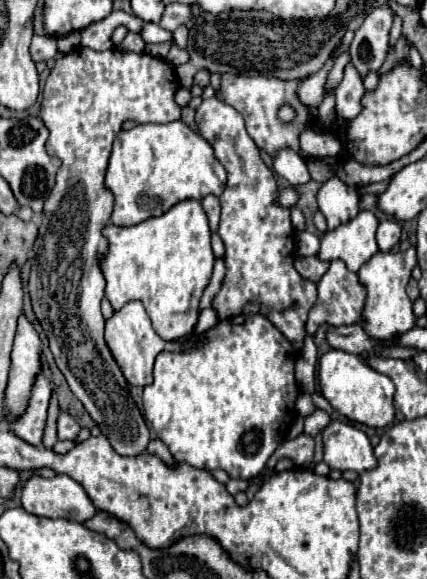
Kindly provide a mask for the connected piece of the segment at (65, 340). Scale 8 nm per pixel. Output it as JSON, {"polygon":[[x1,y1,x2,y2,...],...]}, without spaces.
{"polygon":[[78,48,64,54,64,58,54,64,44,86,44,98,40,108,40,118,50,130,46,152,60,158,62,164,56,174,56,184,48,200,44,202,40,234,34,244,32,274,28,280,32,308,48,336,54,360,64,374,70,390,84,404,92,420,100,426,110,446,122,456,140,456,142,452,146,452,150,434,144,416,140,414,128,392,128,382,104,340,104,316,100,312,100,300,104,298,106,280,100,264,102,258,108,254,108,240,102,236,102,228,108,224,114,204,112,192,104,188,104,174,112,152,112,142,126,120,162,124,180,118,180,106,174,102,174,92,176,70,170,62,158,60,146,52,134,54,118,48,96,52,92,48]]}

